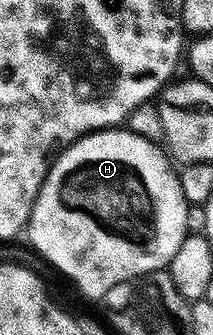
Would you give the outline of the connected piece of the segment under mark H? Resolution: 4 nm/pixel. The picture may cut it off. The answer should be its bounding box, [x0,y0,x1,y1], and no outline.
[25,128,188,300]

